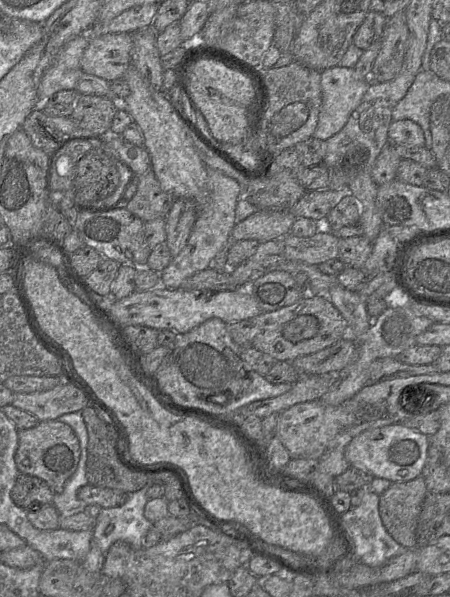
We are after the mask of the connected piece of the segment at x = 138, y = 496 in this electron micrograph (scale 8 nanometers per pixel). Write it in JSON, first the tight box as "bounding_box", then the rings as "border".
{"bounding_box":[93,482,153,555],"border":[[[153,482],[128,495],[123,505],[113,508],[102,508],[93,529],[96,545],[105,555],[112,544],[121,541],[134,549],[144,548],[145,537],[153,523],[144,516],[148,502],[147,491]]]}

